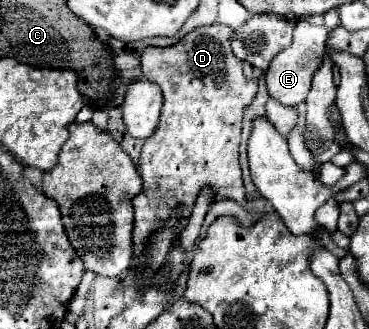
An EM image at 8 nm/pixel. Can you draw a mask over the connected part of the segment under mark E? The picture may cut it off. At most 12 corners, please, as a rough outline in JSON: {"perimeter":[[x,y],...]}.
{"perimeter":[[295,25],[265,73],[269,97],[303,103],[325,57],[327,29]]}

